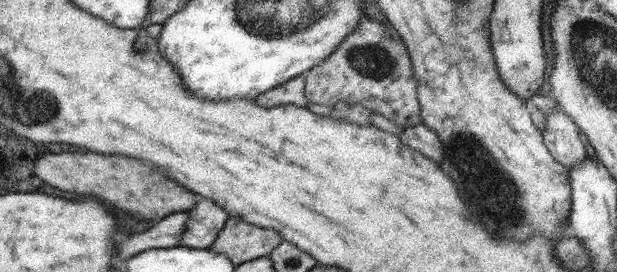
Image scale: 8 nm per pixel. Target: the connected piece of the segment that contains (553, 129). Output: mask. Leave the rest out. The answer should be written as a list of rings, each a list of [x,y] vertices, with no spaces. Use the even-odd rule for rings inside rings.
[[[557,104],[552,108],[550,114],[545,115],[545,130],[541,131],[545,147],[548,148],[548,152],[551,156],[568,171],[577,167],[586,158],[585,148],[580,142],[578,134],[579,129],[577,128],[577,125]]]

